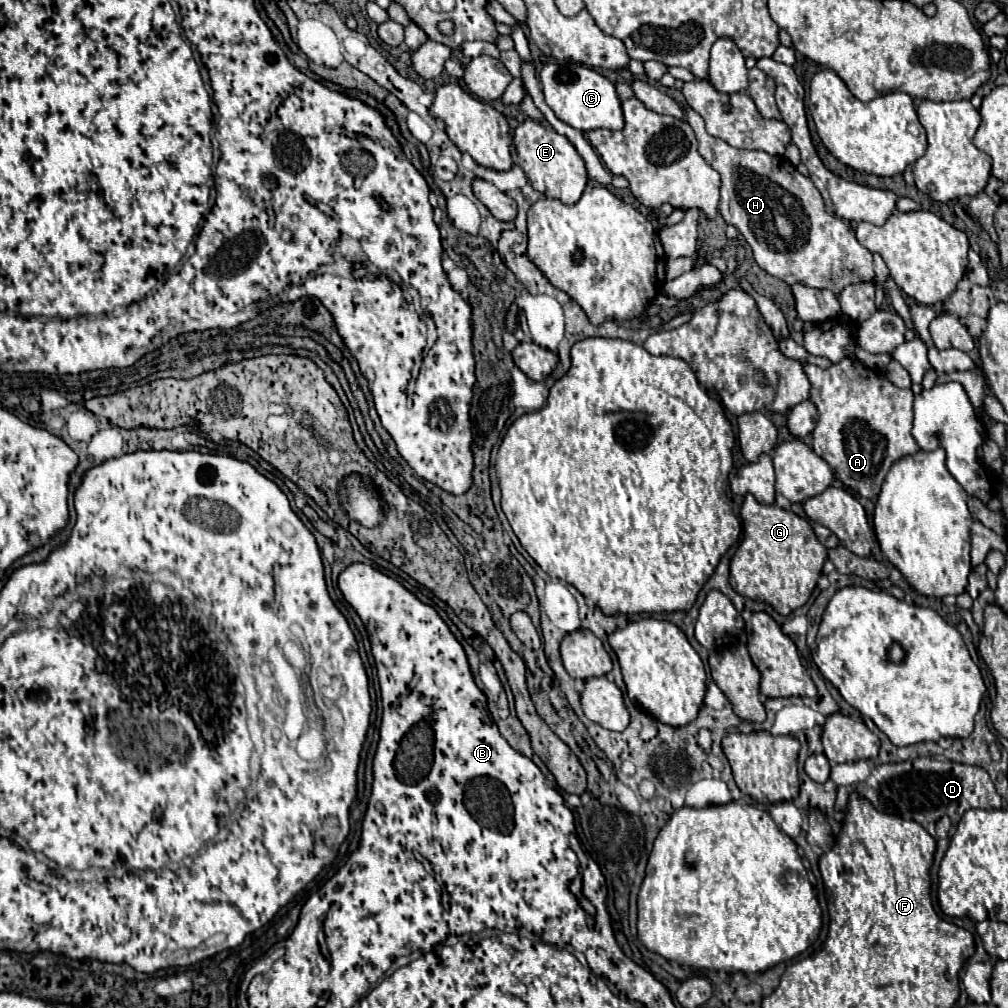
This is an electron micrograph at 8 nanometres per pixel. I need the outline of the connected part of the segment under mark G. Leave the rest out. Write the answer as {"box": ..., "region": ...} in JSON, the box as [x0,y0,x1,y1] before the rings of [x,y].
{"box":[729,494,827,616],"region":[[[751,494],[745,496],[745,502],[741,506],[741,520],[743,520],[743,540],[731,558],[729,582],[733,590],[745,598],[773,606],[783,616],[791,614],[791,610],[795,608],[801,608],[809,600],[811,592],[815,590],[823,564],[827,560],[827,548],[817,540],[809,520],[797,514],[791,514],[787,510],[781,510],[775,504],[771,506],[759,504]]]}

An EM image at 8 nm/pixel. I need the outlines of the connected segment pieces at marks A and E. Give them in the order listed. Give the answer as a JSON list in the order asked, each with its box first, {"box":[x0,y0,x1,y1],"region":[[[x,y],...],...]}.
[{"box":[803,358,919,500],"region":[[[843,358],[827,370],[805,362],[803,372],[811,382],[809,400],[819,412],[813,430],[815,454],[831,466],[845,488],[875,500],[891,464],[919,452],[911,436],[913,392],[893,386],[881,372],[861,366],[855,358]]]},{"box":[513,118,587,204],"region":[[[527,118],[521,126],[517,126],[513,144],[517,148],[517,164],[523,168],[529,184],[537,192],[545,194],[547,198],[557,198],[563,204],[575,204],[581,198],[583,188],[587,184],[585,162],[565,136],[557,134],[553,128],[545,128],[539,122]]]}]

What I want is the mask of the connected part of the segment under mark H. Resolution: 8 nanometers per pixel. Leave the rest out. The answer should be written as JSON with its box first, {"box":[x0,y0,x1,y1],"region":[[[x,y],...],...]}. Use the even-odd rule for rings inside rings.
{"box":[685,108,877,298],"region":[[[689,108],[689,110],[685,110],[685,114],[687,114],[685,118],[687,118],[689,126],[693,128],[693,132],[697,136],[699,154],[711,168],[715,168],[721,174],[719,214],[723,216],[723,220],[727,224],[733,224],[743,234],[743,238],[747,240],[747,244],[753,250],[755,262],[765,272],[787,282],[789,286],[805,284],[809,288],[817,288],[817,290],[831,290],[837,298],[839,298],[839,290],[843,290],[843,286],[849,286],[855,282],[877,284],[871,252],[857,242],[855,230],[851,228],[849,222],[827,212],[819,190],[813,186],[813,182],[807,176],[799,174],[797,168],[789,160],[785,160],[783,156],[769,156],[761,150],[733,148],[725,140],[707,134],[705,122],[699,114],[695,114],[695,110]]]}

